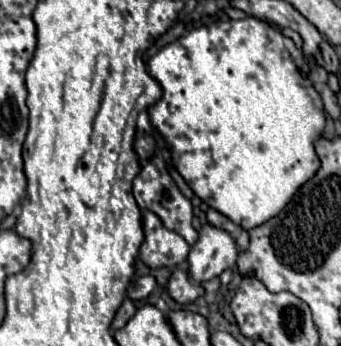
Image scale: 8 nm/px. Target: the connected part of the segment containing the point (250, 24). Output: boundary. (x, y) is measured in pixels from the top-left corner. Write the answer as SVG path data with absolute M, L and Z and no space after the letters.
M245 17L241 21L219 21L219 23L194 28L185 33L183 37L179 37L175 43L163 47L155 57L149 59L147 67L149 67L149 75L163 89L161 99L149 107L149 119L151 119L153 129L167 139L167 143L171 147L173 163L175 163L179 175L185 179L185 183L193 189L193 193L197 197L201 197L209 207L213 207L219 213L223 213L225 217L229 217L235 225L241 225L243 229L249 231L249 229L269 221L289 203L289 199L295 195L295 191L305 181L309 181L315 175L315 171L319 169L319 157L315 155L313 141L317 137L321 137L323 129L325 129L323 101L321 101L319 93L313 89L313 85L309 83L309 65L303 59L303 53L295 47L295 43L291 39L283 37L279 31L275 31L265 21L259 21L255 17Z

